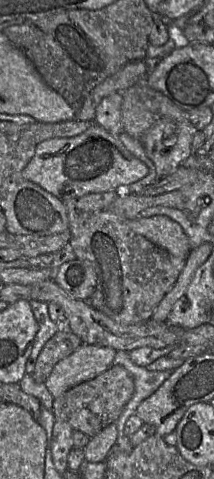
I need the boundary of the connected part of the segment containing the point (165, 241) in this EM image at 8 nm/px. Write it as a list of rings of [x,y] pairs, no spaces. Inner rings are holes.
[[[155,215],[129,220],[130,228],[137,234],[166,250],[171,255],[186,259],[190,245],[181,226],[167,216]]]

